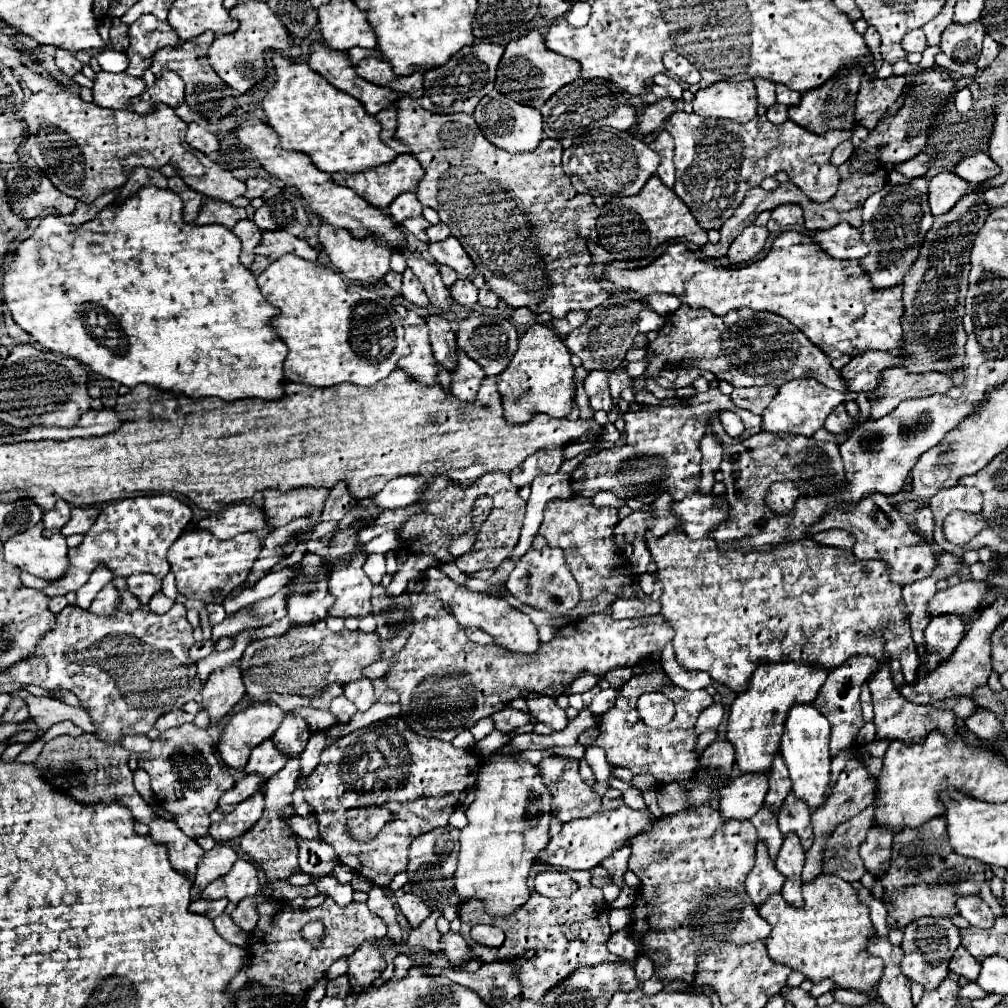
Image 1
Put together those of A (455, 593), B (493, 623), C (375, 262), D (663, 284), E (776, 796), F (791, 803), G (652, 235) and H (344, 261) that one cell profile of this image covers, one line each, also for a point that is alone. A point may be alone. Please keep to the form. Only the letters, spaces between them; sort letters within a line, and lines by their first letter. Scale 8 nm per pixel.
A B
C H
D
E
F
G

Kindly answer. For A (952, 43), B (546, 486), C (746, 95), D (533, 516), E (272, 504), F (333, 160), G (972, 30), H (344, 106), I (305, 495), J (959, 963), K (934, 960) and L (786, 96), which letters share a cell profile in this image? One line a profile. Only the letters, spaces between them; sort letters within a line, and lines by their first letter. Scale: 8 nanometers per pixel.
A G
B D
C
E I
F H
J
K
L

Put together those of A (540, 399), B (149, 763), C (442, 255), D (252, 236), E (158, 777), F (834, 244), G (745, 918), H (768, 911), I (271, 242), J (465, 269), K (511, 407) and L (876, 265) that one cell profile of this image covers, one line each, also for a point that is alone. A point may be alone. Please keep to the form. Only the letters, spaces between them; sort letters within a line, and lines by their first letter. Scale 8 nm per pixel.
A K
B E
C J
D
F
G
H
I
L

